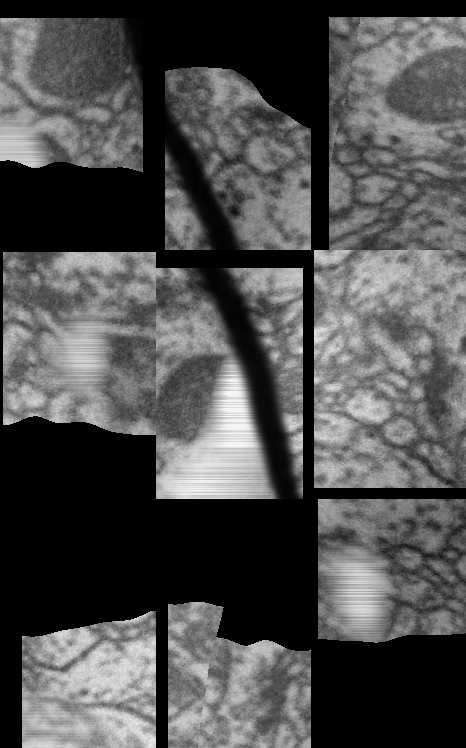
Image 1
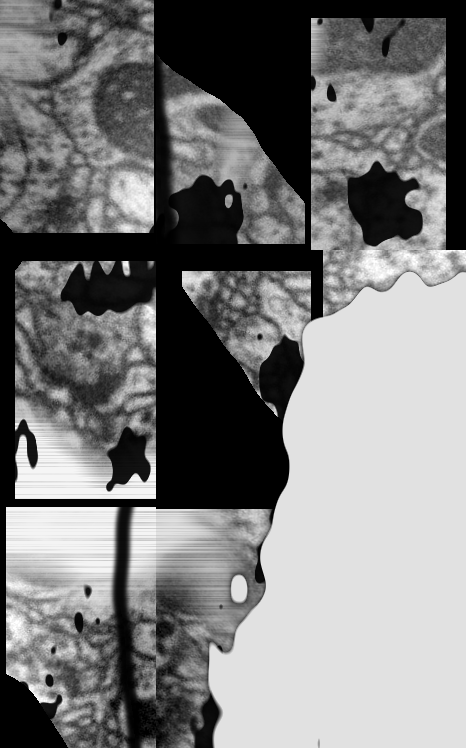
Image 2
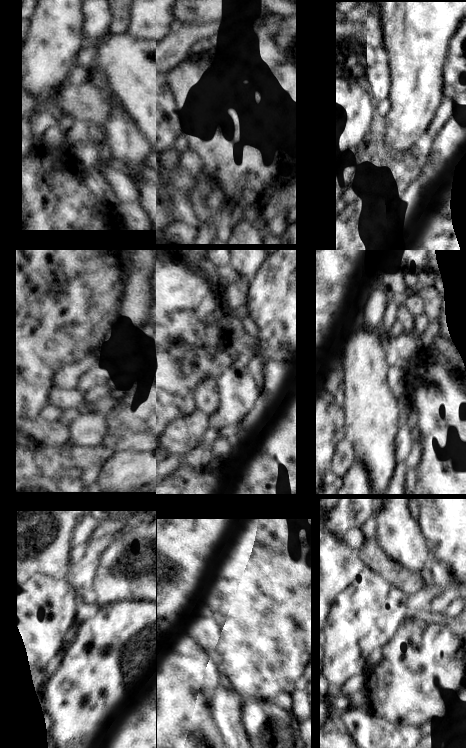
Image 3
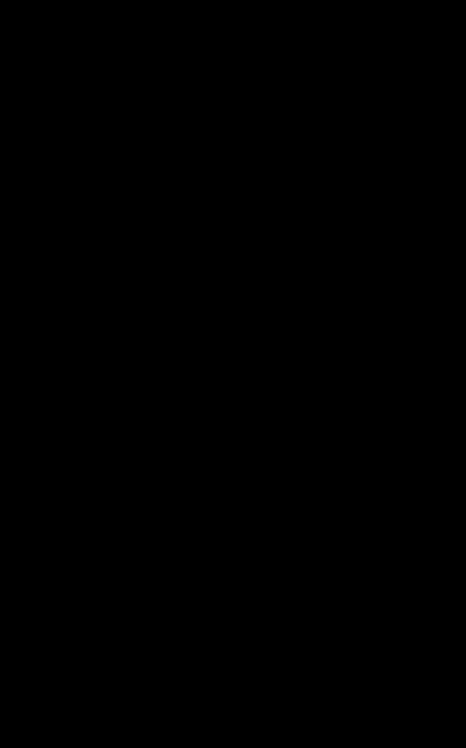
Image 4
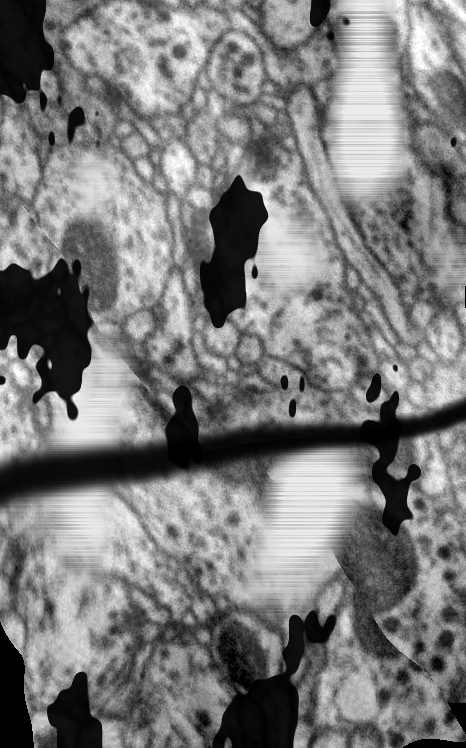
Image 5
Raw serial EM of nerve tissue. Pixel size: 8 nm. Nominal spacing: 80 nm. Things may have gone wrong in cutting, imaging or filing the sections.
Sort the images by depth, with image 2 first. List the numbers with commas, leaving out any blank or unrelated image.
2, 1, 5, 3

